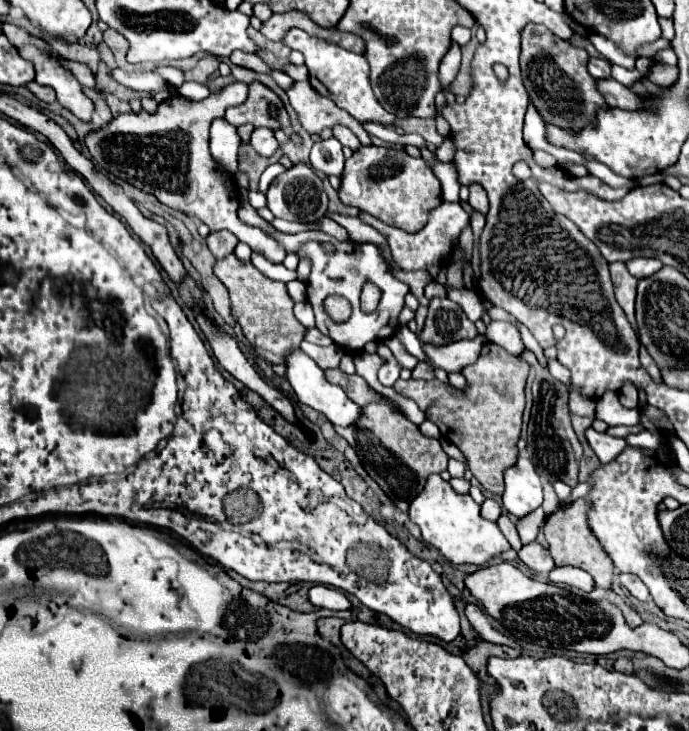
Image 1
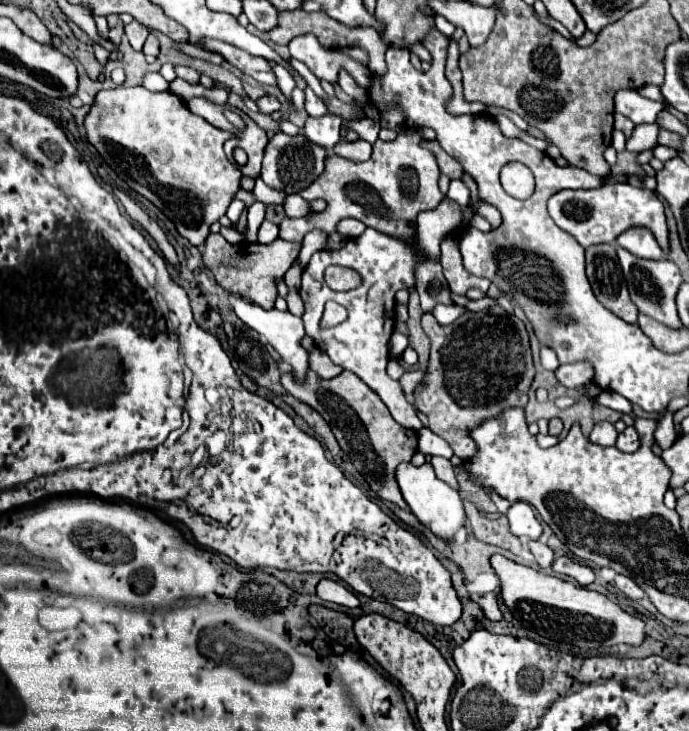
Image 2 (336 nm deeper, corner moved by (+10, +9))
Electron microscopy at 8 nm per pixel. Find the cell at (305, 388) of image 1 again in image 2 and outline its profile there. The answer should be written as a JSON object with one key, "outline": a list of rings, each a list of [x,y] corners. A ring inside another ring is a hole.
{"outline":[[[234,297],[234,313],[254,331],[258,331],[272,347],[274,351],[280,355],[280,371],[290,371],[294,375],[294,379],[298,383],[304,383],[304,375],[308,373],[310,365],[308,365],[308,351],[300,345],[302,337],[304,337],[304,325],[302,325],[302,319],[300,317],[294,317],[292,313],[282,313],[278,309],[270,309],[270,311],[264,311],[262,307],[250,303],[250,301],[244,301],[242,297]]]}

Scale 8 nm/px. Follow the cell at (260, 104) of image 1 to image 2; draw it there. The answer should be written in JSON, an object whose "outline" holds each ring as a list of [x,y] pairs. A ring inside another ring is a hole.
{"outline":[[[264,95],[264,97],[260,97],[260,99],[256,101],[256,105],[258,105],[260,113],[264,113],[264,115],[270,115],[270,113],[274,113],[274,111],[280,109],[278,99],[272,97],[272,95]]]}

